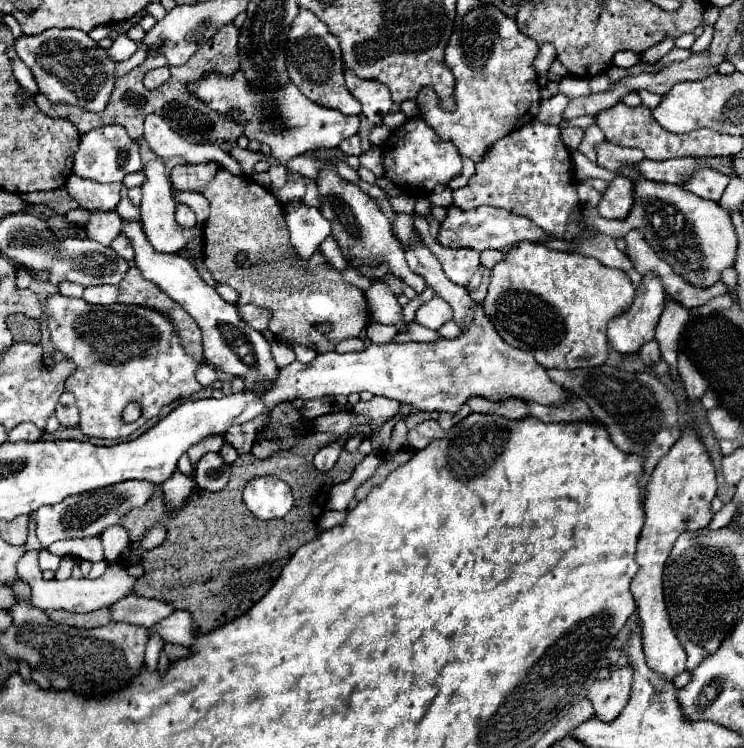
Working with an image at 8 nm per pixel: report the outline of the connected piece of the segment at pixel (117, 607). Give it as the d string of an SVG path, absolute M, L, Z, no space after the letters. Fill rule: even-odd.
M123 597L115 601L111 607L111 621L115 623L131 623L131 625L141 625L141 627L153 627L159 623L163 617L173 613L173 607L165 601L157 599L145 599L145 597Z

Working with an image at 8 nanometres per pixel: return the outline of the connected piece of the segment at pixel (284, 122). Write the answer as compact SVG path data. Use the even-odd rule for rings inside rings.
M239 69L233 75L223 73L205 73L201 79L187 83L187 91L209 105L211 111L231 117L235 123L245 127L245 137L267 143L273 151L277 163L269 167L271 185L283 187L287 181L287 161L315 147L337 147L343 139L355 135L359 131L357 115L343 115L335 109L321 107L307 99L293 83L287 83L273 93L261 93L255 85L245 79L245 73ZM269 125L269 131L263 129Z

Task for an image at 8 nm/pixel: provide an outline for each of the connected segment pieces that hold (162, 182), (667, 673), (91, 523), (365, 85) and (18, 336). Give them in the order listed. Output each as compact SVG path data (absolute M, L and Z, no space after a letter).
M155 159L155 161L145 163L143 173L147 175L147 181L141 185L141 189L143 189L143 203L141 203L141 225L143 225L143 231L145 231L147 239L149 239L149 243L159 253L179 253L185 247L185 243L193 239L195 229L183 229L175 221L175 207L177 207L177 203L173 201L171 183L167 179L163 161Z
M689 429L677 439L677 443L663 457L663 461L659 461L655 473L651 475L649 493L645 499L645 527L641 531L635 553L639 571L631 581L631 593L635 597L637 613L643 625L643 647L647 665L657 673L661 673L663 677L667 677L669 681L685 671L685 653L667 617L663 599L663 569L681 533L707 527L707 523L713 517L711 501L715 495L717 495L715 467L697 431Z
M125 481L125 483L119 483L119 485L111 485L107 489L71 495L57 505L43 505L41 509L37 509L33 513L37 537L47 547L47 545L51 545L53 541L59 541L59 539L101 535L103 529L119 523L123 513L147 503L147 497L151 497L151 489L153 489L153 485L147 483L147 481Z
M345 71L347 89L351 95L363 105L363 115L379 125L383 117L391 111L391 93L387 93L385 85L379 85L379 81L359 81L351 71Z
M11 315L9 317L9 331L13 333L13 341L27 341L27 343L41 341L39 323L31 321L25 315Z

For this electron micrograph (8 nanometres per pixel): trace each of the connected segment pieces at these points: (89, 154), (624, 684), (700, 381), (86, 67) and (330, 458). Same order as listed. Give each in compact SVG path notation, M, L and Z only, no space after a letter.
M109 125L81 135L79 151L75 153L75 165L73 165L73 173L77 177L97 183L121 183L127 173L135 173L141 169L143 169L143 161L141 161L139 145L127 137L123 127Z
M623 665L623 667L615 667L611 677L603 681L595 681L587 691L587 699L595 711L593 717L605 723L615 721L629 701L631 679L633 679L631 667Z
M683 349L679 351L679 367L677 367L677 371L679 371L679 375L681 375L683 383L685 383L685 389L687 389L687 393L689 393L689 399L691 399L691 401L699 401L701 395L707 391L709 383L707 383L707 379L695 369L695 365L689 361L689 357L685 355Z
M47 29L35 37L23 35L15 41L15 51L31 69L39 93L43 93L51 103L67 103L95 113L107 107L115 83L115 63L87 33L77 29Z
M341 437L341 441L337 441L337 443L333 443L333 445L323 447L323 449L315 455L315 467L317 467L319 471L329 471L329 469L335 465L339 453L343 451L343 443L345 443L345 437Z

